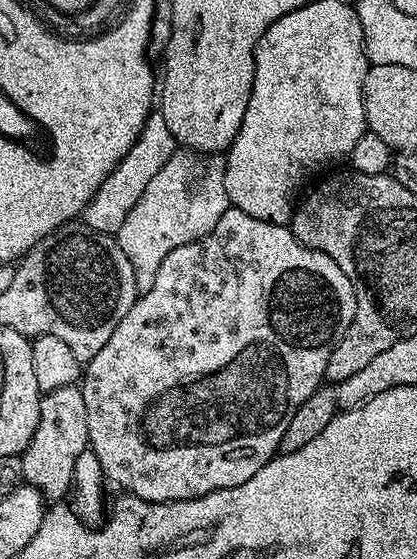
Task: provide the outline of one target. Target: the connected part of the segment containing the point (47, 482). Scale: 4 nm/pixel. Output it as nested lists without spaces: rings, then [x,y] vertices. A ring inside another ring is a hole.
[[[74,385],[46,391],[41,397],[41,408],[39,409],[39,425],[35,425],[35,433],[27,445],[27,449],[21,452],[23,461],[23,480],[28,486],[37,488],[42,496],[50,504],[57,505],[61,499],[70,494],[74,484],[75,460],[79,458],[79,453],[83,453],[89,446],[89,434],[87,433],[87,409],[83,406],[83,393],[80,386]]]

